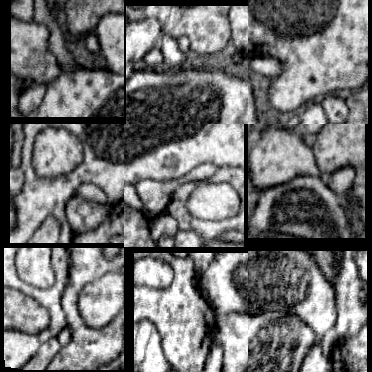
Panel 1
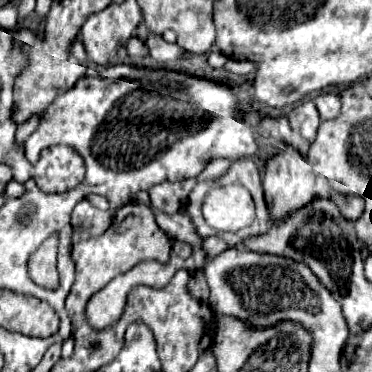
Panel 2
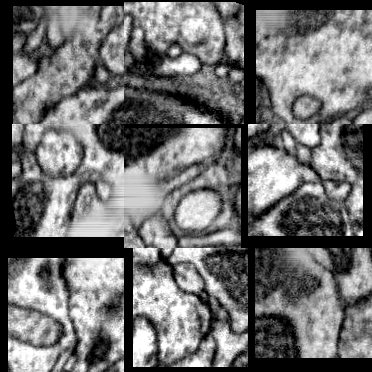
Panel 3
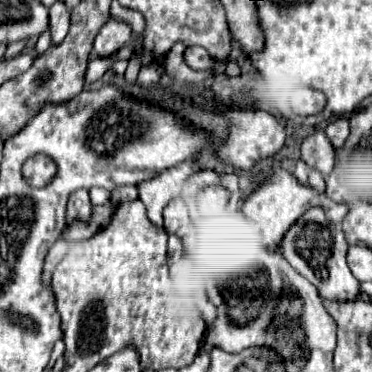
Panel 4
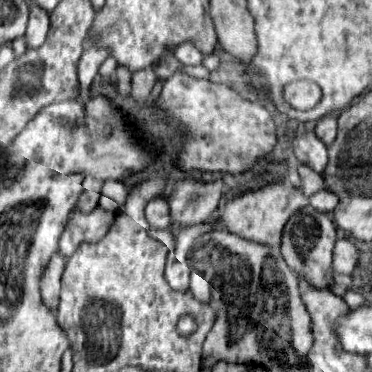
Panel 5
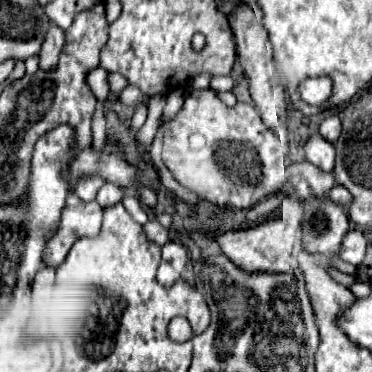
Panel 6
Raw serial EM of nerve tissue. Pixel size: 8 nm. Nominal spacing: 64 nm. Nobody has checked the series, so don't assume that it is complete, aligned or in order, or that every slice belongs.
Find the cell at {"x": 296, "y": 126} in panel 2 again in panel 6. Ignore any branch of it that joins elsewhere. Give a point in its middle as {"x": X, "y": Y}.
{"x": 319, "y": 153}

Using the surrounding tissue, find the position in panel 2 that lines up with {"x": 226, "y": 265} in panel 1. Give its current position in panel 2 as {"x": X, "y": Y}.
{"x": 231, "y": 268}

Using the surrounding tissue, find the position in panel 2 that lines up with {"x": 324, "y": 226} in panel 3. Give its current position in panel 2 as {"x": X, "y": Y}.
{"x": 333, "y": 251}

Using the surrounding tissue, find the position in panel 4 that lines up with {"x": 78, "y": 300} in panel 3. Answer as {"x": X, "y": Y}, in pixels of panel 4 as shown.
{"x": 70, "y": 293}

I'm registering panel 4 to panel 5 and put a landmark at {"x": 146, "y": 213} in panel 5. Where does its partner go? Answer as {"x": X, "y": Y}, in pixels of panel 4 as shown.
{"x": 166, "y": 214}

